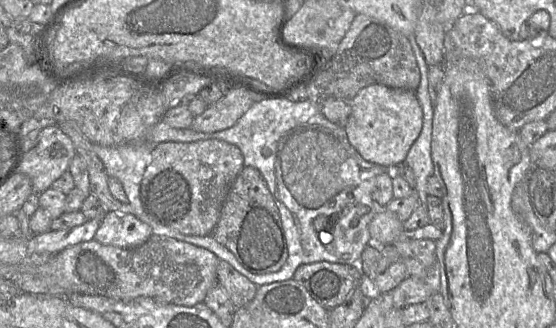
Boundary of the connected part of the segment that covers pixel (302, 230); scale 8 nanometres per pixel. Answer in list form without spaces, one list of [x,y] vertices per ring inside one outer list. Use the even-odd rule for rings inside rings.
[[[286,98],[262,99],[260,102],[255,102],[234,126],[222,131],[202,133],[191,128],[177,129],[169,126],[161,119],[148,134],[148,143],[151,146],[167,141],[196,142],[206,139],[218,139],[237,146],[243,154],[244,164],[257,168],[263,175],[279,208],[281,222],[285,229],[285,243],[283,242],[283,244],[286,245],[288,253],[285,264],[277,272],[253,274],[242,266],[235,256],[218,243],[212,235],[185,235],[159,224],[152,226],[153,235],[171,237],[207,249],[220,260],[229,263],[257,286],[289,280],[293,278],[296,269],[303,264],[328,261],[360,265],[362,252],[371,241],[369,224],[380,207],[385,207],[377,203],[372,197],[376,178],[388,171],[388,168],[365,160],[351,145],[344,127],[329,121],[312,101],[294,102]]]

